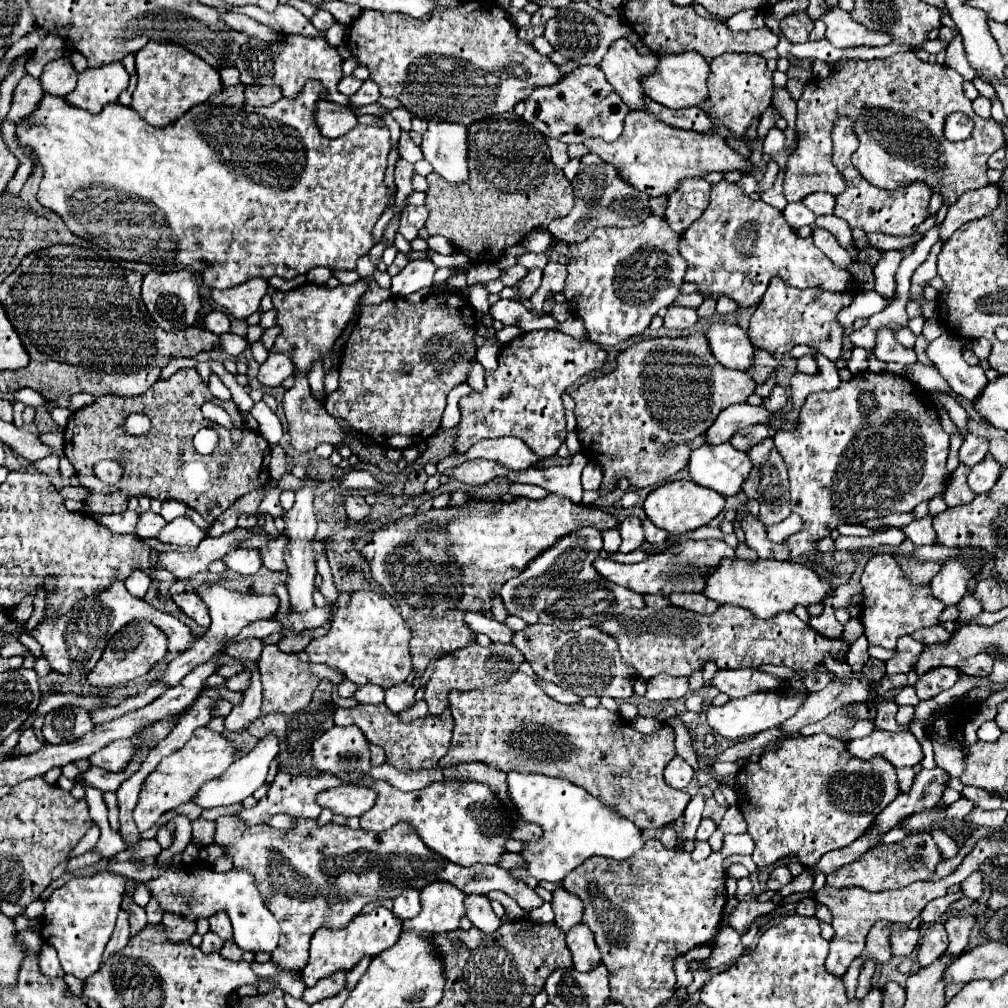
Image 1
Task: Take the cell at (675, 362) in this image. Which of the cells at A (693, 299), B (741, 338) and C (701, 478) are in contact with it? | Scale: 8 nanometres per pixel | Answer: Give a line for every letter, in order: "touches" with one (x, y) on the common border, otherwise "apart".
A: apart
B: touches (717, 359)
C: touches (688, 457)

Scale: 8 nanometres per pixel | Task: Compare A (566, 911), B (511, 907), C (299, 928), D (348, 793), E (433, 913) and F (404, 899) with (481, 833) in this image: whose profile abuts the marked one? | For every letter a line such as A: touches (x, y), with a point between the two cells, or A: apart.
A: apart
B: apart
C: touches (427, 846)
D: touches (374, 803)
E: apart
F: apart

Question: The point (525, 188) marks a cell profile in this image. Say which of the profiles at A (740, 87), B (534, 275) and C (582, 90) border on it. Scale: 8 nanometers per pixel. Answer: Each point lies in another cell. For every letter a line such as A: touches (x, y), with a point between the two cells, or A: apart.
A: apart
B: apart
C: touches (534, 127)

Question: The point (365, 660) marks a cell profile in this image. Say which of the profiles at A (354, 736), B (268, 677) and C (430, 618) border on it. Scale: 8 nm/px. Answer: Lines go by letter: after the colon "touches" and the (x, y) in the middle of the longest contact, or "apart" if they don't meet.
A: apart
B: touches (329, 667)
C: touches (411, 636)

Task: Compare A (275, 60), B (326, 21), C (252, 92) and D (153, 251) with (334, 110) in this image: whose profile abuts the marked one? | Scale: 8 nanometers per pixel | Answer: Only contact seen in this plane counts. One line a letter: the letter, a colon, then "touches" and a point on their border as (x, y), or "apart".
A: touches (336, 102)
B: apart
C: apart
D: touches (321, 130)

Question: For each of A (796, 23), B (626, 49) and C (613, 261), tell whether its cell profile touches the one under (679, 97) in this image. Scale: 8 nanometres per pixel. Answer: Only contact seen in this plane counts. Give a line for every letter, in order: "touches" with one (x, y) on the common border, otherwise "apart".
A: apart
B: touches (646, 75)
C: apart

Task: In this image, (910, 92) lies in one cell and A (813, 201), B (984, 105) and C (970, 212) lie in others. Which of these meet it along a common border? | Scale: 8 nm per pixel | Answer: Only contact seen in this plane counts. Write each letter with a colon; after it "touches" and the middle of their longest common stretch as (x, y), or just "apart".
A: touches (818, 191)
B: touches (977, 113)
C: touches (966, 191)

